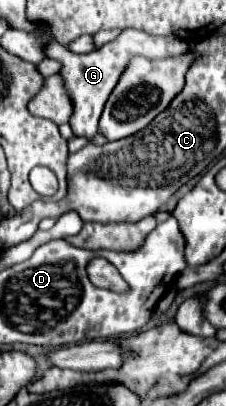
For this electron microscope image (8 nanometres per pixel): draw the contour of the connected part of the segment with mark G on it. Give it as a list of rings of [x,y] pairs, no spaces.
[[[123,30],[115,40],[107,42],[103,48],[95,50],[93,54],[75,54],[71,50],[63,48],[55,40],[51,40],[45,46],[47,56],[55,58],[63,64],[61,76],[65,78],[67,90],[71,90],[71,98],[75,102],[75,110],[73,110],[69,124],[71,124],[75,136],[83,136],[83,138],[95,138],[99,134],[97,122],[99,122],[103,104],[109,98],[111,90],[115,88],[115,82],[119,80],[119,74],[123,72],[123,66],[127,66],[127,58],[131,58],[131,54],[141,54],[141,56],[149,56],[149,58],[165,58],[165,56],[181,56],[187,50],[189,50],[189,44],[181,38],[175,38],[175,36],[151,38],[139,30]]]

